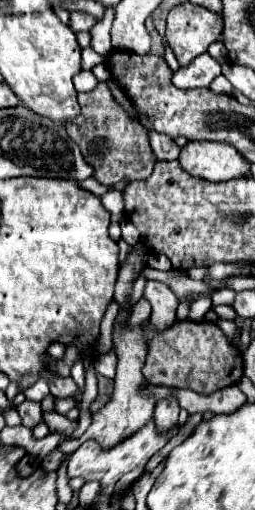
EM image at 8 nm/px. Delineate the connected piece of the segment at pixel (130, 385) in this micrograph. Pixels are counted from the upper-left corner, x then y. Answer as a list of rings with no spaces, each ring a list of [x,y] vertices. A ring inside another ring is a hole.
[[[125,322],[117,324],[113,330],[113,346],[117,354],[117,376],[115,376],[115,388],[111,394],[111,400],[107,406],[103,406],[95,416],[91,426],[85,430],[87,438],[97,440],[103,448],[111,448],[121,442],[121,438],[131,436],[141,426],[145,426],[153,418],[155,410],[155,398],[145,396],[143,398],[143,384],[147,384],[143,376],[143,364],[147,356],[147,340],[143,338],[143,326],[129,328]]]

